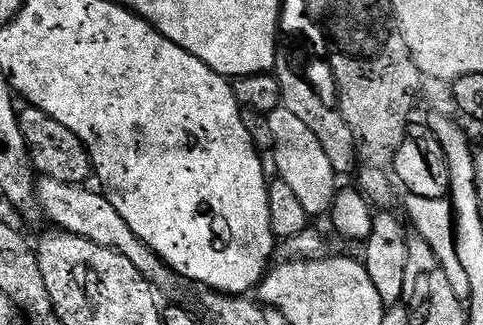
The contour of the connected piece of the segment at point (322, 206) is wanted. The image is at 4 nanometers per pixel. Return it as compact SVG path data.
M284 107L268 114L269 133L273 136L273 161L277 164L276 176L295 191L300 206L304 208L310 219L324 218L333 208L339 188L339 174L331 167L331 159L327 159L327 151L323 151L323 143L315 139L315 133Z

